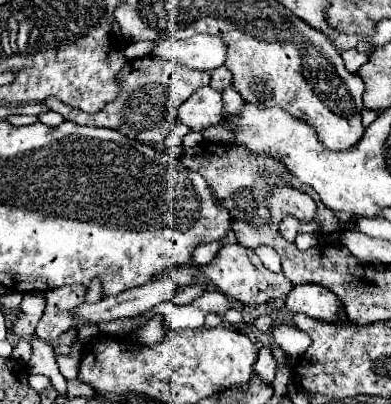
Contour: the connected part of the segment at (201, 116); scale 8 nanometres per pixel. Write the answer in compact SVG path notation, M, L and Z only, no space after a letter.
M213 86L199 88L183 106L179 106L177 118L187 124L191 130L201 132L207 126L215 126L219 122L219 114L223 112L221 92Z

